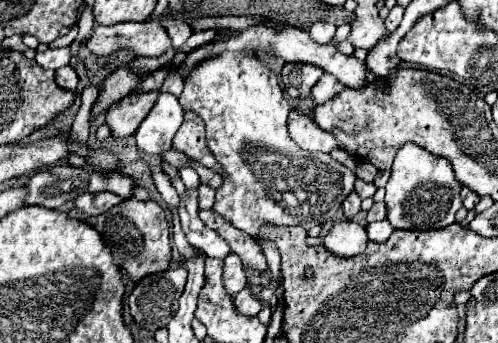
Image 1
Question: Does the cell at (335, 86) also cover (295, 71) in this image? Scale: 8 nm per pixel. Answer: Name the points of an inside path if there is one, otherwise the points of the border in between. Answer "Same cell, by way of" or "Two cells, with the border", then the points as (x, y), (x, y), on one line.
Two cells, with the border (311, 93), (312, 88), (316, 85), (316, 82), (318, 82), (318, 80), (322, 77), (323, 72)

